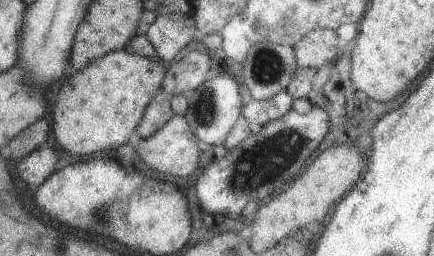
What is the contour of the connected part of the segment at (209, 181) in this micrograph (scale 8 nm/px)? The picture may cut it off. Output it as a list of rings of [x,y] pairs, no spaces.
[[[312,107],[312,111],[304,115],[290,109],[286,115],[266,123],[258,133],[250,133],[222,159],[214,159],[200,171],[194,181],[194,195],[198,207],[202,207],[206,215],[236,217],[246,203],[268,199],[302,171],[304,161],[318,147],[326,131],[328,115],[318,107]]]

